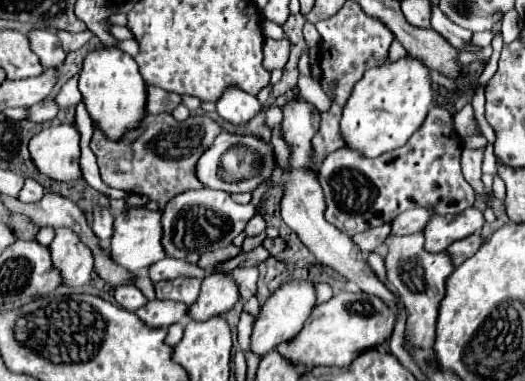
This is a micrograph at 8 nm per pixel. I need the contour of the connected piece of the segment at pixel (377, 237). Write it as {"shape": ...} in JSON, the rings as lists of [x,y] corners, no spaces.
{"shape":[[[383,224],[379,228],[371,228],[367,232],[355,234],[351,240],[359,246],[361,252],[369,254],[369,252],[375,252],[385,242],[385,238],[389,236],[389,232],[391,232],[391,224]]]}

